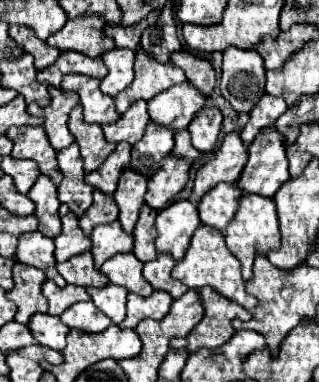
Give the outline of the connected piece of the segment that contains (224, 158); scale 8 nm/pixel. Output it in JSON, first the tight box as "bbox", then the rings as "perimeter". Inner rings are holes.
{"bbox":[193,133,247,199],"perimeter":[[[227,133],[221,147],[215,151],[213,159],[209,159],[195,177],[193,199],[201,199],[209,189],[217,183],[235,183],[241,177],[241,171],[247,163],[247,147],[243,145],[239,133]]]}

